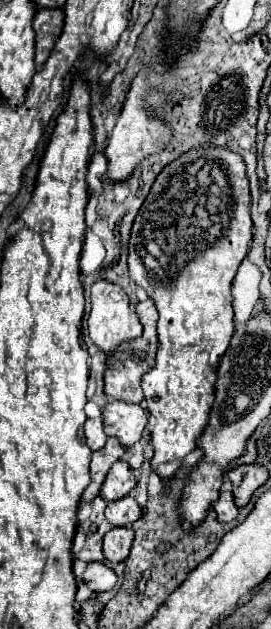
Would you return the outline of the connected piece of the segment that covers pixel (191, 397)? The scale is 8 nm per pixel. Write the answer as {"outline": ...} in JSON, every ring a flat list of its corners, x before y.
{"outline":[[198,146,190,148,170,162,154,180,142,208,138,210,128,244,130,278,142,286,158,308,158,356,154,370,142,376,142,390,150,414,156,418,152,428,154,458,152,470,160,478,170,478,184,462,186,454,196,448,196,438,208,422,208,412,214,402,216,368,234,332,234,310,230,284,240,262,246,258,246,248,252,238,250,220,250,188,244,160,228,148]]}

